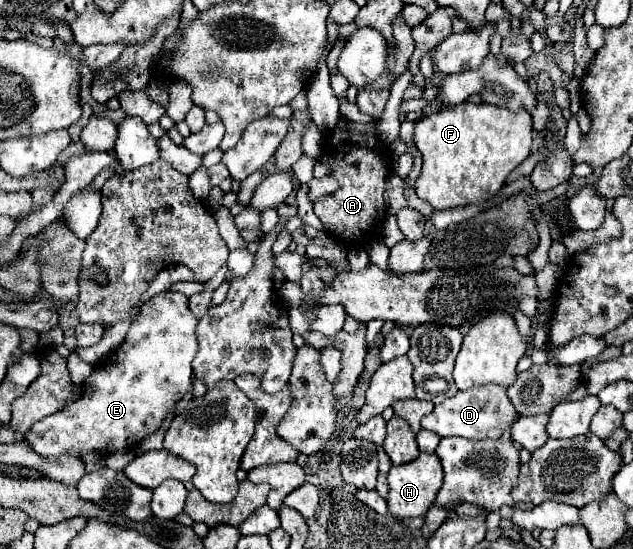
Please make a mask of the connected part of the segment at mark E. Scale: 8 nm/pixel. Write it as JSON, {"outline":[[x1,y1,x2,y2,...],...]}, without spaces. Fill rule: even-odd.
{"outline":[[165,291,151,297,147,303,141,305,137,319,131,323,123,345,113,351,105,361,101,361,93,375,83,383,83,395,71,403,67,409,47,415,37,421,31,431,27,433,27,443,45,459,57,459,61,455,81,457,85,453,99,453,111,455,121,449,131,449,145,437,153,435,169,411,175,407,179,399,193,387,193,369,191,361,197,355,197,317,191,313,187,305,187,297,183,293]]}

